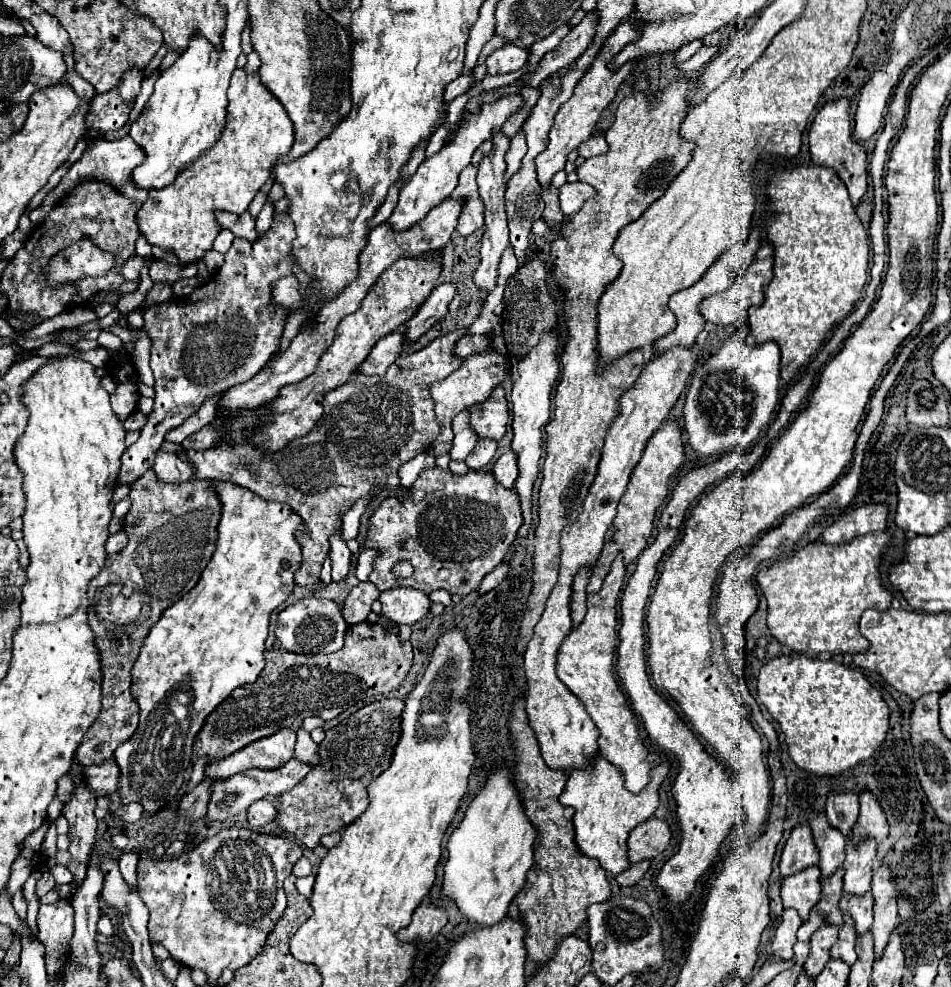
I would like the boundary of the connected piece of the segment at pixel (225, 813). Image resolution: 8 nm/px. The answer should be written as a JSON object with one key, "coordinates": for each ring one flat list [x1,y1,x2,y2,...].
{"coordinates":[[292,759,288,761,284,767,280,769,274,769,274,771,262,771,262,769,256,769,256,771,248,771,248,773,238,773,230,779,224,779,224,781,218,781,214,785,214,793,212,793,212,799,208,803,208,817,210,819,216,819,216,821,224,821,228,817,234,817,242,811,246,811,252,801,260,801,264,799,266,795,282,795,290,789,294,789,304,777,306,773,312,769,310,763,304,763,300,759]]}

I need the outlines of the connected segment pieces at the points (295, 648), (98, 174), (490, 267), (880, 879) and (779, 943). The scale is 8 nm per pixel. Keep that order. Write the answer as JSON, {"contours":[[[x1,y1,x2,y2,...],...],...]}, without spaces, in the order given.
{"contours":[[[304,597,300,601,296,601,294,605,286,607,280,615,278,615,278,623,276,623,276,641,284,651,290,653,334,653,338,649,342,649,344,645,344,633,348,629,348,623,344,621,340,607,334,601,320,601,314,597]],[[128,135,118,139,118,141,108,141,104,137,98,137,98,139,92,139,92,145,86,147,86,151,82,153,82,159,78,163,74,163,70,167,70,171,62,177,62,181,58,183,58,187,42,201,42,205,36,209,36,225,40,221,44,221,44,217,56,207,56,203,60,201,60,197,64,197,64,193,70,193,80,181,86,181,86,179,96,179,96,181,104,181,108,185,112,185,114,189,118,189,120,193,124,193,128,199,136,199,136,201,146,201,148,197,148,191,142,191,142,189,136,189,134,181,132,181,132,171,144,161,144,149,140,149]],[[494,129,492,143,494,143,494,147,488,153,488,157,480,161,480,171,478,171,478,187,480,187,480,197,482,197,482,203,484,203,484,235,482,235,482,249,480,249,482,263,476,271,474,281,476,281,476,285,480,287,482,293,488,293,488,291,494,289,496,277,498,277,500,255,508,245,508,223,506,223,506,209,504,209,504,191,506,191,504,155,510,147,510,137,506,137,500,129]],[[884,863,882,867,872,871,872,893,876,899,874,905,874,923,872,923,872,935,874,935,874,953,880,957,884,951,892,929,898,925,898,891,892,885,892,871]],[[784,909,782,913,782,923,778,925,776,937,772,941,772,953,782,957,782,959,792,959,794,957,794,943,796,943,796,931,802,925,802,919,798,917,796,909]]]}

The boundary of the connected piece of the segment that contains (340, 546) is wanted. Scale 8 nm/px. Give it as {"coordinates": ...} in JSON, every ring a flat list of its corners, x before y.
{"coordinates":[[342,529,330,535,330,561,332,561,332,579,336,583,344,583,350,571,350,555,346,541,342,539]]}

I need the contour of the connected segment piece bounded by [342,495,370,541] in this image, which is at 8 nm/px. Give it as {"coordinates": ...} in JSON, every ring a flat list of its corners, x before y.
{"coordinates":[[364,495,362,499,358,499,358,505,356,507,350,507,346,511,346,515,342,517,342,529,344,529,344,539,352,539,358,535,358,529,360,529,360,519,362,515,366,513,366,507,370,505,370,497]]}

